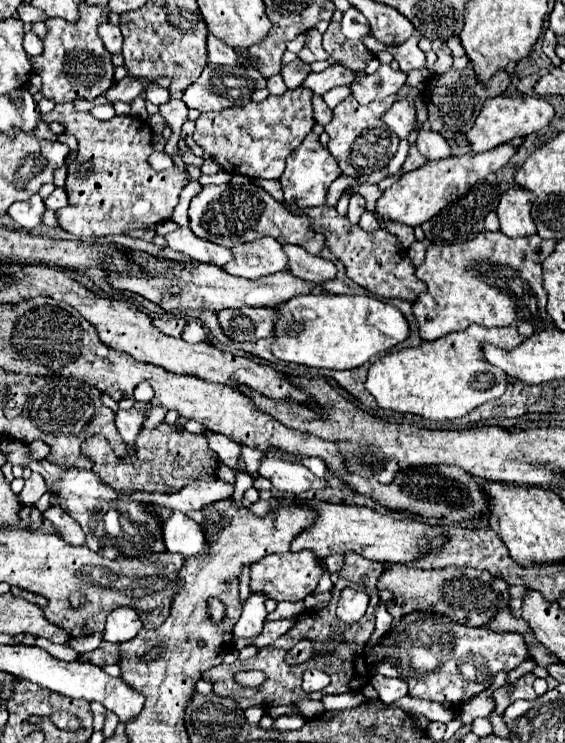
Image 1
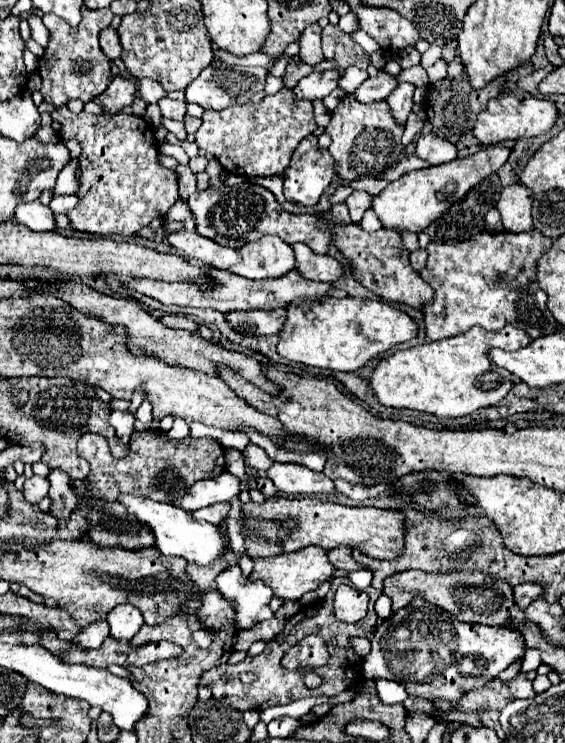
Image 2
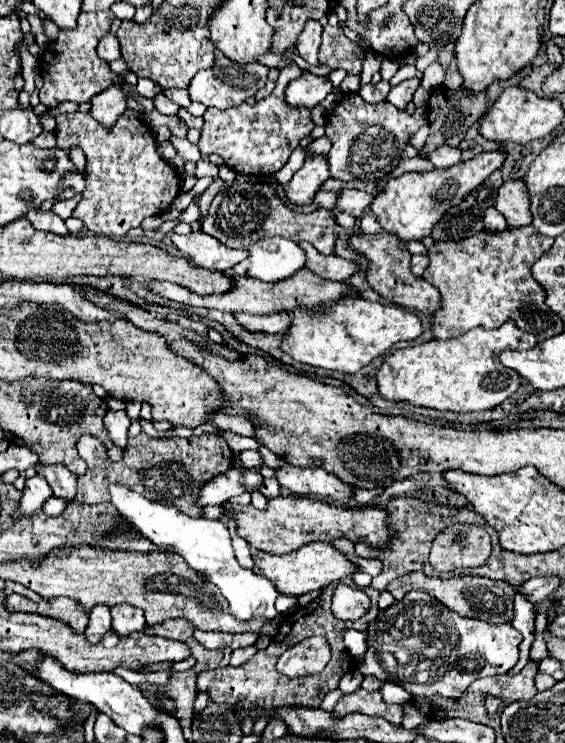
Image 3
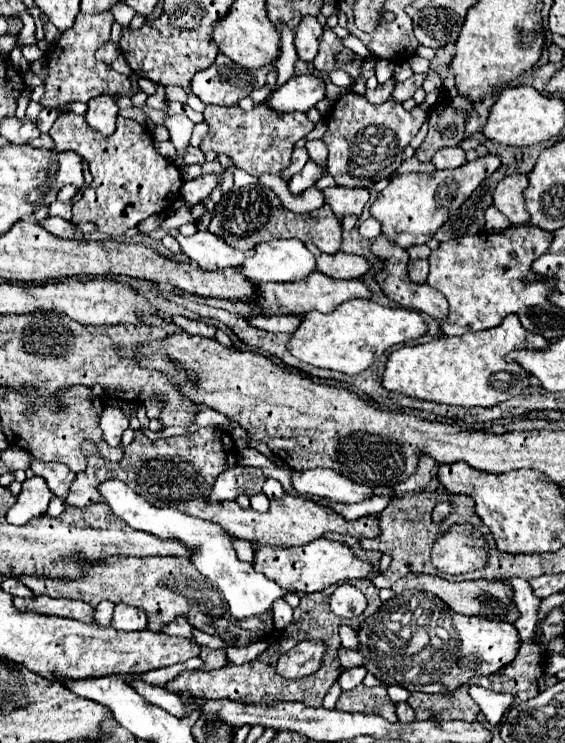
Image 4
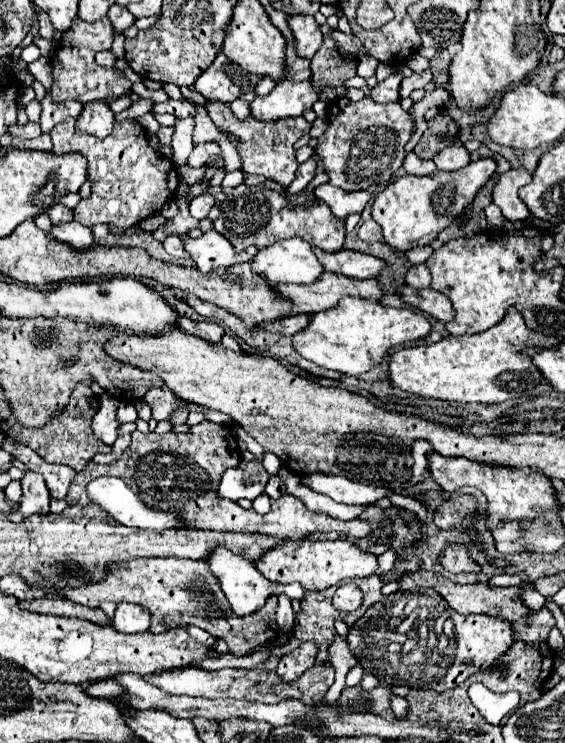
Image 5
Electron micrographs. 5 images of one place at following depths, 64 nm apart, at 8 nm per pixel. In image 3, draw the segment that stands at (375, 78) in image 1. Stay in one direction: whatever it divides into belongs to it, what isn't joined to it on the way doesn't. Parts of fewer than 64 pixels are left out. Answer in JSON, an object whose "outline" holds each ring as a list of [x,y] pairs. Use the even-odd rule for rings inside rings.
{"outline":[[[380,80],[378,84],[364,84],[364,86],[360,86],[358,94],[362,96],[364,102],[368,102],[368,104],[376,104],[376,102],[384,102],[384,100],[386,100],[390,88],[392,88],[390,82]]]}

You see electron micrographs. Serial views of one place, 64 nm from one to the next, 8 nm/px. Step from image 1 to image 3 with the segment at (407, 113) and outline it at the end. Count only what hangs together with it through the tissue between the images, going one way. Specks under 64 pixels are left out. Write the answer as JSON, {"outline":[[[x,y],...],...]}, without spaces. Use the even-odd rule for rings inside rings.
{"outline":[[[410,78],[410,80],[404,80],[400,82],[398,86],[394,86],[388,94],[388,102],[400,110],[406,110],[406,106],[412,102],[412,94],[414,90],[420,86],[420,78]]]}

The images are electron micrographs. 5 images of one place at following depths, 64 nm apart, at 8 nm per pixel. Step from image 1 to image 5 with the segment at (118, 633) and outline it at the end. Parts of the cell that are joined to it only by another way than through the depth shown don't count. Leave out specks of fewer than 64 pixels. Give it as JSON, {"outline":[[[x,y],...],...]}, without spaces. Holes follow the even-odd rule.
{"outline":[[[120,602],[116,608],[116,614],[112,618],[112,626],[124,634],[146,632],[150,626],[150,612],[142,606]]]}

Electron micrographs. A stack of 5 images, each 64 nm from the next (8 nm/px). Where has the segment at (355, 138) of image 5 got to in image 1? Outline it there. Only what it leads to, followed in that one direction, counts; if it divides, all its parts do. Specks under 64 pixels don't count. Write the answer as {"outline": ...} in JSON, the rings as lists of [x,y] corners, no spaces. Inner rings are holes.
{"outline":[[[404,86],[400,88],[400,92],[396,96],[390,96],[386,100],[380,100],[380,102],[372,102],[368,106],[362,106],[354,100],[354,96],[348,96],[344,98],[332,112],[332,122],[326,126],[326,132],[330,136],[330,142],[328,142],[328,150],[330,154],[336,158],[342,174],[346,176],[360,176],[360,174],[370,174],[374,170],[382,170],[390,158],[396,154],[396,148],[398,148],[398,136],[392,134],[392,130],[380,120],[382,112],[386,112],[396,100],[402,100],[402,96],[412,96],[410,92],[420,92],[418,88],[412,88],[412,86]]]}

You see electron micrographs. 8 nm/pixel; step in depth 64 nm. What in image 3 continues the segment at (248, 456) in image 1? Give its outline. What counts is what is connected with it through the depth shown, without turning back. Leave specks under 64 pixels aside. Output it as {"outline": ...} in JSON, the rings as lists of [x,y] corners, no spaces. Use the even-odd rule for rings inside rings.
{"outline":[[[261,446],[258,449],[258,452],[261,454],[263,459],[263,464],[270,468],[278,468],[285,463],[283,458],[276,456],[271,450],[265,446]]]}

